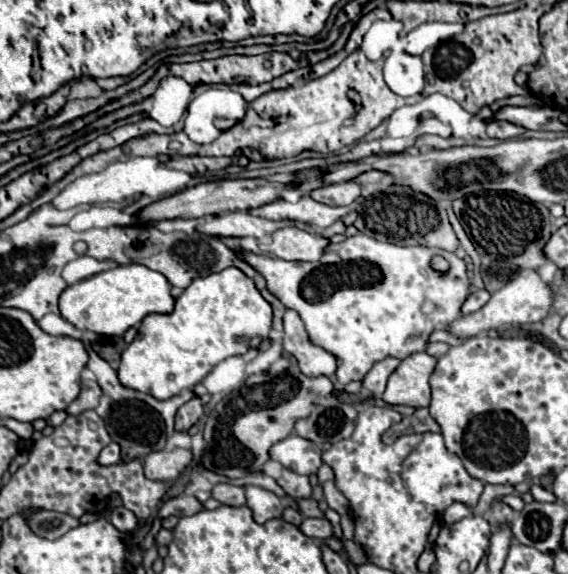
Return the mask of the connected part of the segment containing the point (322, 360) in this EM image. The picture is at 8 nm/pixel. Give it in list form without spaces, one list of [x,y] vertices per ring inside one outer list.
[[[293,309],[285,311],[283,329],[285,329],[285,337],[283,337],[285,351],[297,359],[299,369],[305,375],[331,377],[335,373],[335,367],[337,367],[335,361],[337,359],[307,339],[307,331],[305,331],[303,321],[301,321],[297,311],[293,311]]]

